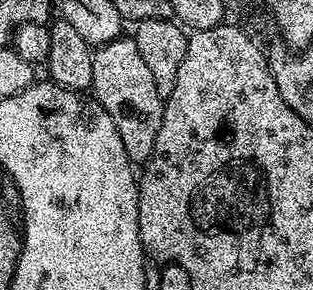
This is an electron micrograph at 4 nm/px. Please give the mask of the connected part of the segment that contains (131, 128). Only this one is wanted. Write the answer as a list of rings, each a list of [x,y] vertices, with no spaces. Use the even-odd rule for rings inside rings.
[[[132,37],[113,39],[94,51],[90,91],[92,98],[116,124],[120,141],[124,141],[124,153],[128,153],[130,162],[146,164],[156,145],[156,133],[160,133],[164,97],[156,93],[156,80],[152,78],[144,57],[140,57],[140,49],[136,49],[136,41]]]

